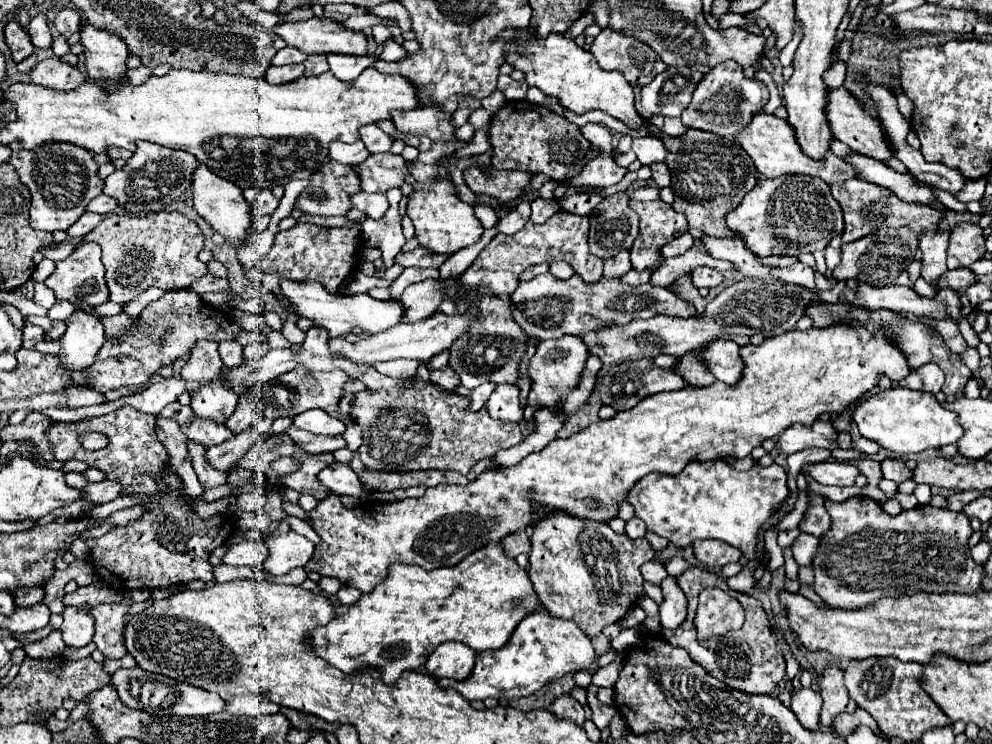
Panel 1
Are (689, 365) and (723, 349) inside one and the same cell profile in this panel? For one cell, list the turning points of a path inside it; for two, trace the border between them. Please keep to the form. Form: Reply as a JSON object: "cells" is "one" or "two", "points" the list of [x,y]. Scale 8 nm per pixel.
{"cells":"two","points":[[702,349],[702,352],[700,353],[701,362],[705,364],[707,370],[711,372],[716,381]]}

